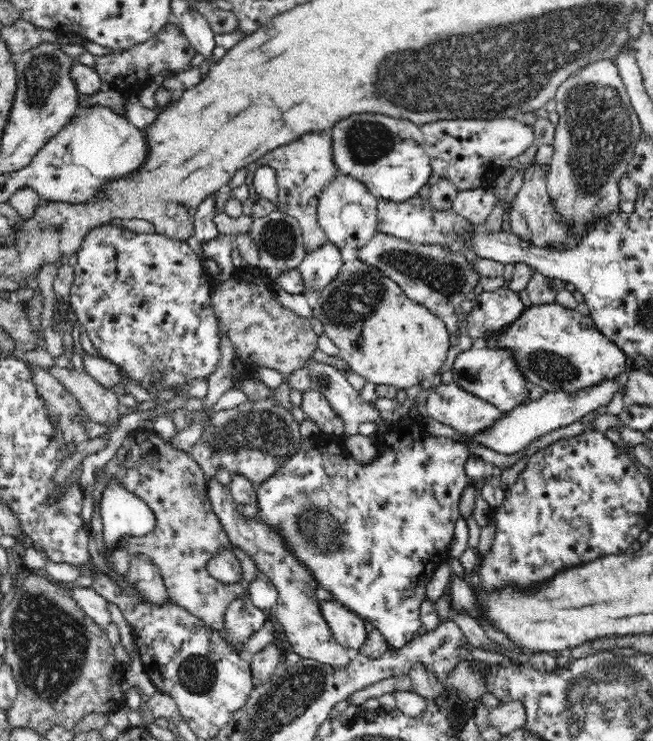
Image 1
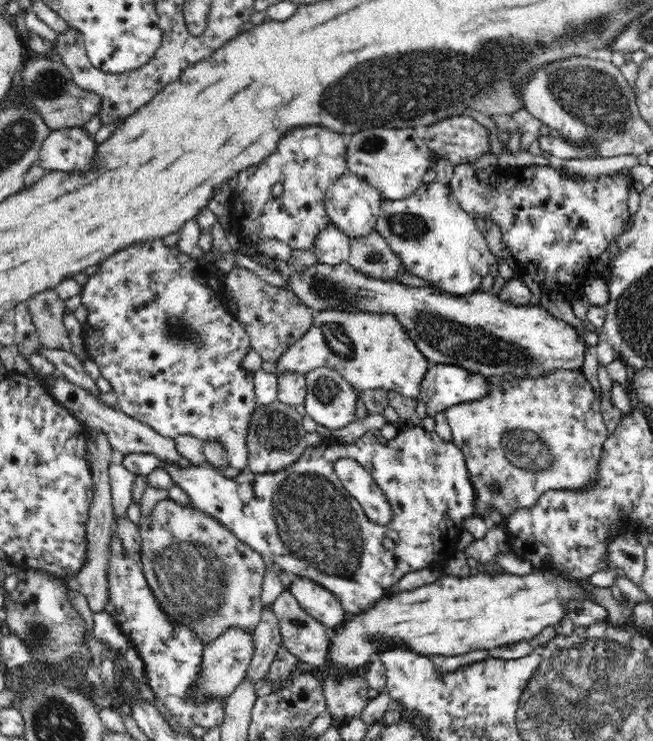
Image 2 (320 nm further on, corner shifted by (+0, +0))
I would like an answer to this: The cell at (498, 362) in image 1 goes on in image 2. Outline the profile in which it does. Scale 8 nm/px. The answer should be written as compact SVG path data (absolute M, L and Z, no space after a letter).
M430 364L426 374L422 376L419 399L427 404L426 417L434 419L436 412L446 410L450 406L486 397L491 390L487 377L472 373L462 367L449 364Z

